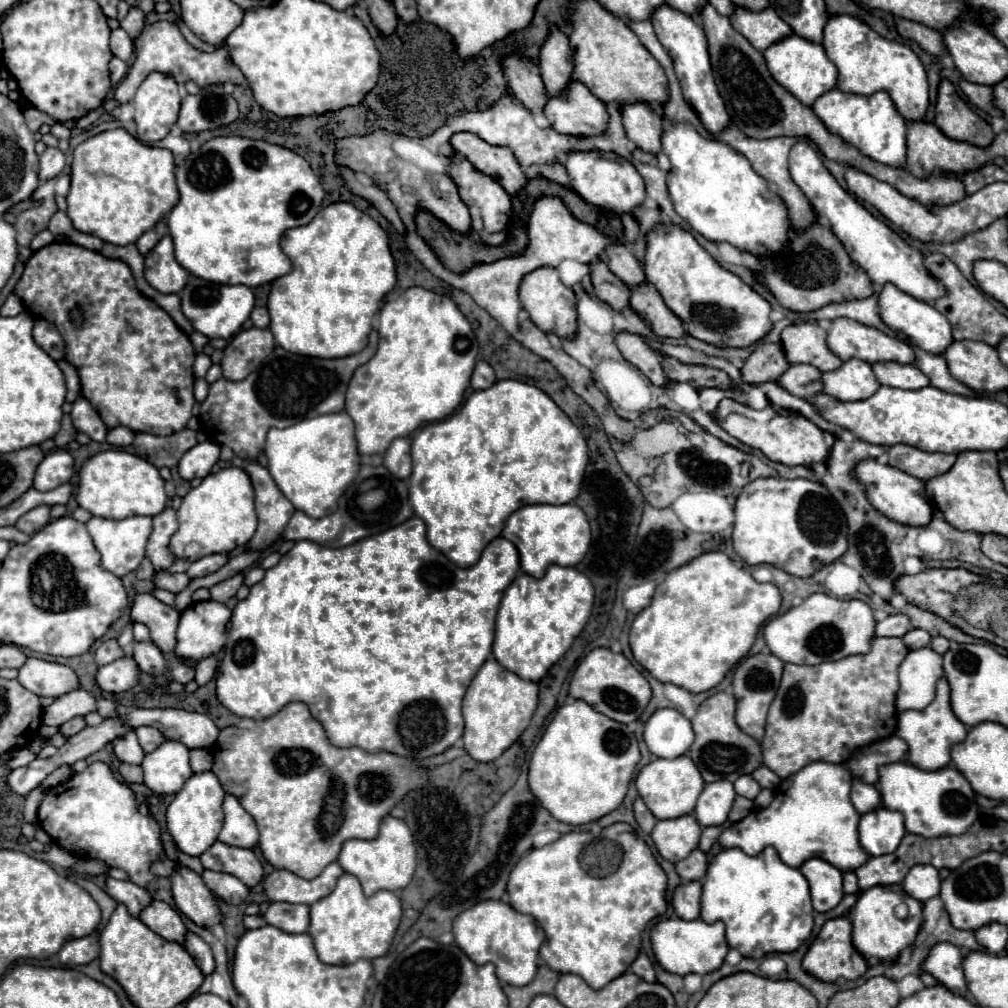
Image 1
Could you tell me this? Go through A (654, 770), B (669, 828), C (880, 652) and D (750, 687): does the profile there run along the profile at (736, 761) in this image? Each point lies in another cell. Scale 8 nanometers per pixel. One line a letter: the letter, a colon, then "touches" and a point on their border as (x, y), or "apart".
A: touches (696, 767)
B: apart
C: touches (761, 753)
D: touches (737, 724)

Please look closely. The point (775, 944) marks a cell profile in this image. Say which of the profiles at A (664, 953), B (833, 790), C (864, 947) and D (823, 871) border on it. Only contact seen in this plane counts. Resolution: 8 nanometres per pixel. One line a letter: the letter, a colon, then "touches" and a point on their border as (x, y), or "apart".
A: touches (724, 928)
B: touches (761, 851)
C: apart
D: touches (808, 888)

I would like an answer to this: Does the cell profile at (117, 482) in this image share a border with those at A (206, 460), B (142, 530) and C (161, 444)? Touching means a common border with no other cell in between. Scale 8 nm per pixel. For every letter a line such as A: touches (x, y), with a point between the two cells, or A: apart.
A: apart
B: touches (122, 517)
C: touches (145, 459)

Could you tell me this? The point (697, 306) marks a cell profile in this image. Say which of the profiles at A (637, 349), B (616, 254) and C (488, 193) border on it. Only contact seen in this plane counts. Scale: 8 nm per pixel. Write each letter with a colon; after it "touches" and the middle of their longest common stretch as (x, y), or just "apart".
A: apart
B: touches (644, 272)
C: apart

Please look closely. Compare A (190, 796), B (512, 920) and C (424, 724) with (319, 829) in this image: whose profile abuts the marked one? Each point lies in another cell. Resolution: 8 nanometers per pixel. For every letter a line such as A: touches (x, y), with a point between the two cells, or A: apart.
A: touches (218, 780)
B: apart
C: touches (327, 736)

